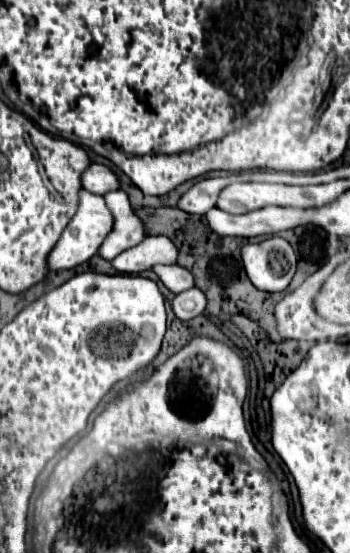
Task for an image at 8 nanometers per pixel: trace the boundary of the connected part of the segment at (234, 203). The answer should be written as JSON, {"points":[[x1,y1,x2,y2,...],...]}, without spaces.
{"points":[[240,182,240,184,228,186,220,194,218,208,228,214,246,214,252,210,260,210,264,206,286,206,286,196,290,196,290,186,284,186,284,184,272,184,272,188,268,188,268,184,264,182]]}

